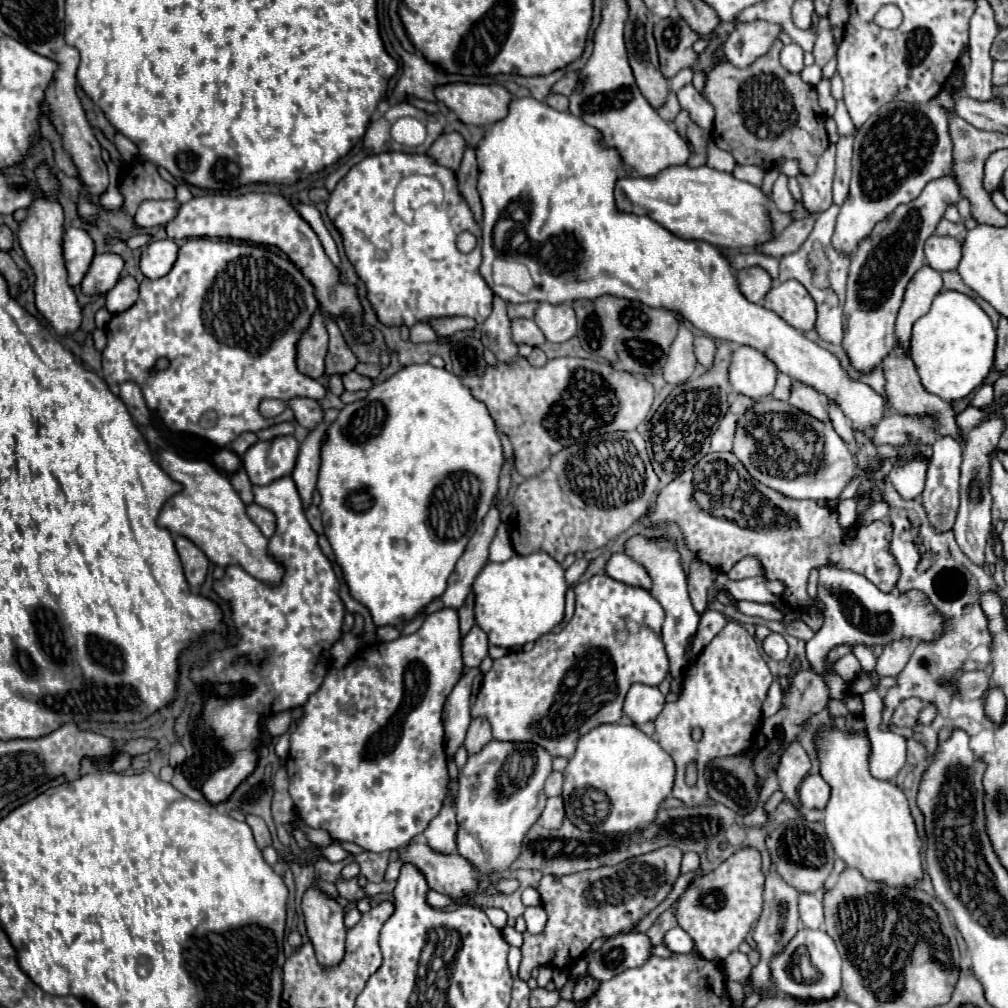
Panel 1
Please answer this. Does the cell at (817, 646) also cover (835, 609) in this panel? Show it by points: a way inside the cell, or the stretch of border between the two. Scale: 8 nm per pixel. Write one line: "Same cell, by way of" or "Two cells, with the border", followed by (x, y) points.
Same cell, by way of (834, 635)

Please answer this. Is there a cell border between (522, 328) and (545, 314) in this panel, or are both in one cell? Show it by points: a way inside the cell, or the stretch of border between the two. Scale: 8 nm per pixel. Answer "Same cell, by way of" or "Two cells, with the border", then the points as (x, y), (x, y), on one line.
Two cells, with the border (533, 319), (538, 324), (538, 327), (540, 327), (540, 329), (544, 332), (547, 342)

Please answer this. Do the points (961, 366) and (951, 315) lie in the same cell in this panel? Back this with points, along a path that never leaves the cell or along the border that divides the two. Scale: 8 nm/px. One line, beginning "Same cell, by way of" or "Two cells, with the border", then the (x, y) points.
Same cell, by way of (948, 341)

